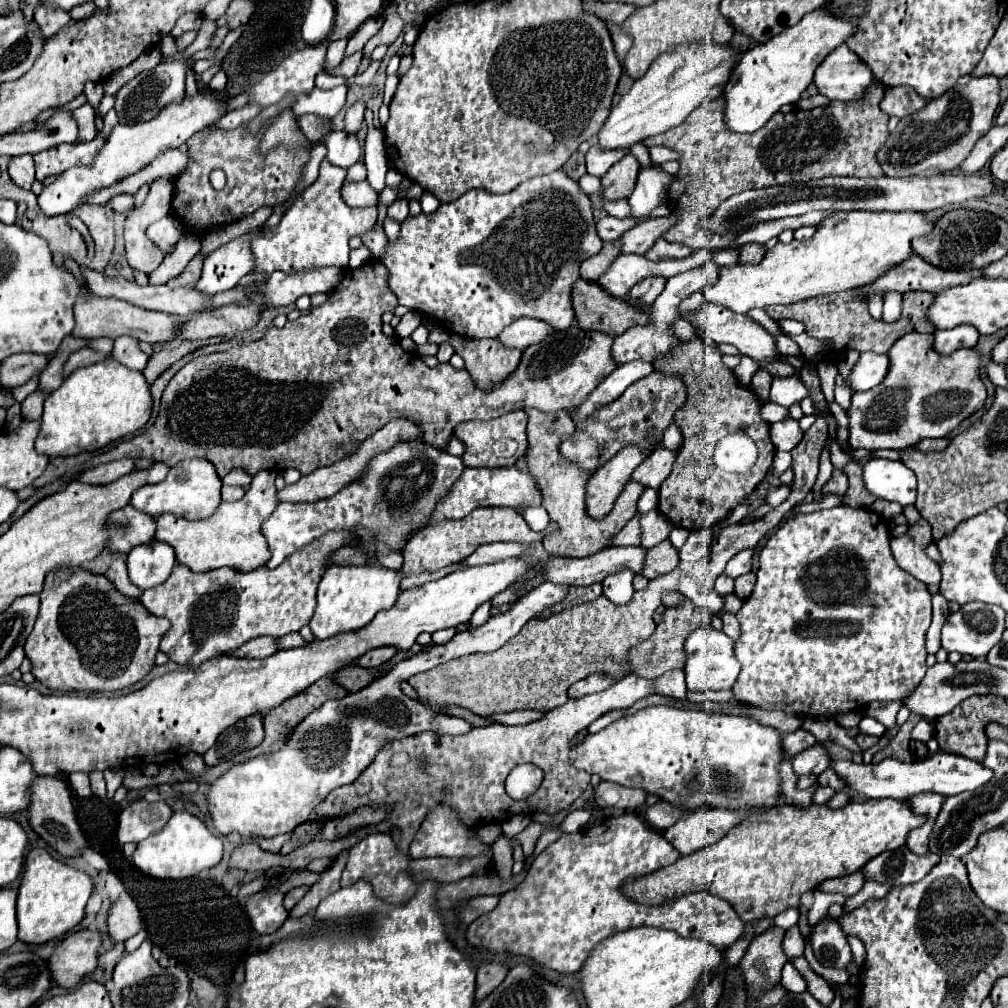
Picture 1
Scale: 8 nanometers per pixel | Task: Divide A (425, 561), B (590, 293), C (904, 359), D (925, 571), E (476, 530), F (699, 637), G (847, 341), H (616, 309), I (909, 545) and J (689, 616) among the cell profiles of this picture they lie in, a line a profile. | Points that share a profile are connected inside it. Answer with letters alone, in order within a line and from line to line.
A E
B H
C
D I
F
G
J

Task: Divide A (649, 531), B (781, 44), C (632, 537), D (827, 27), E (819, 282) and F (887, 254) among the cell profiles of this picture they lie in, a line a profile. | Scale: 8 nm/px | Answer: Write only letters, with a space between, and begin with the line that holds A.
A
B D
C
E F

